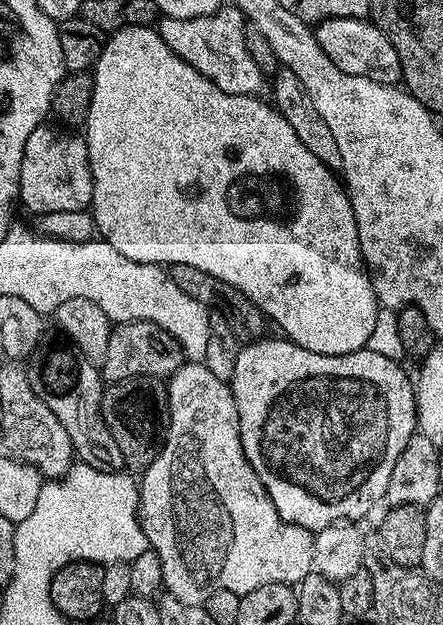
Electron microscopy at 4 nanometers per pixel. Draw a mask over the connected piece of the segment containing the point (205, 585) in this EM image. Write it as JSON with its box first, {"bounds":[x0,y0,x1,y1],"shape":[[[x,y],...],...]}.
{"bounds":[139,362,317,604],"shape":[[[185,362],[180,372],[169,376],[166,383],[167,390],[167,420],[161,447],[154,462],[148,467],[146,473],[140,477],[140,507],[139,517],[142,527],[146,532],[149,548],[154,550],[162,565],[162,584],[180,600],[191,604],[205,603],[208,597],[215,591],[228,591],[244,595],[247,590],[255,586],[263,585],[269,581],[290,581],[299,584],[309,571],[313,570],[316,557],[317,528],[309,523],[302,522],[293,515],[289,515],[284,507],[273,497],[272,487],[266,481],[266,477],[258,469],[258,465],[252,460],[248,452],[244,437],[243,412],[240,400],[233,388],[222,381],[208,367],[205,362]]]}

